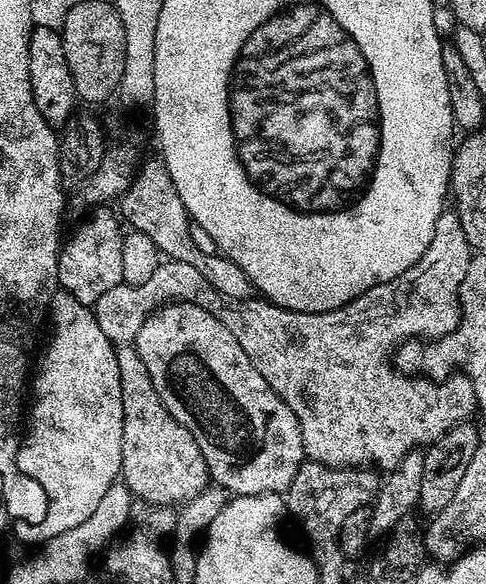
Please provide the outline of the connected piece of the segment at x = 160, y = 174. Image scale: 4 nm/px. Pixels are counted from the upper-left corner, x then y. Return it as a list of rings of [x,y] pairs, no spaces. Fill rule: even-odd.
[[[154,157],[154,159],[148,160],[146,168],[143,171],[141,168],[135,174],[133,181],[130,182],[130,187],[120,196],[121,203],[121,218],[123,220],[130,219],[129,226],[133,230],[148,233],[148,237],[152,237],[152,241],[156,241],[159,252],[167,260],[175,259],[184,261],[184,265],[193,265],[208,281],[208,285],[212,285],[224,297],[248,299],[255,294],[256,288],[251,283],[248,273],[244,273],[244,269],[240,269],[240,265],[236,265],[236,261],[226,258],[221,253],[209,255],[200,253],[200,249],[196,249],[190,228],[192,220],[186,214],[184,201],[180,201],[180,193],[176,193],[176,185],[172,185],[172,177],[161,158]]]

